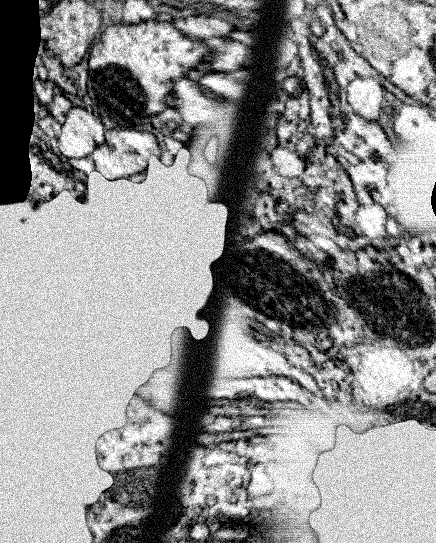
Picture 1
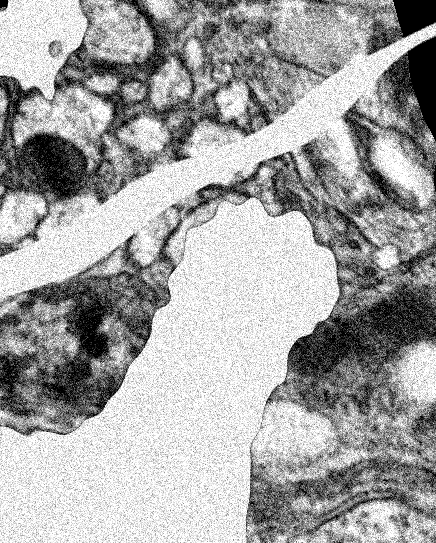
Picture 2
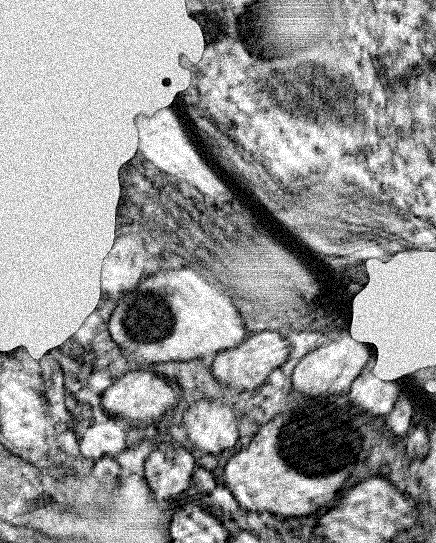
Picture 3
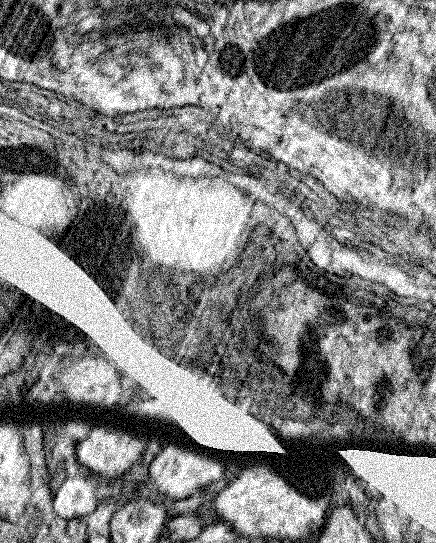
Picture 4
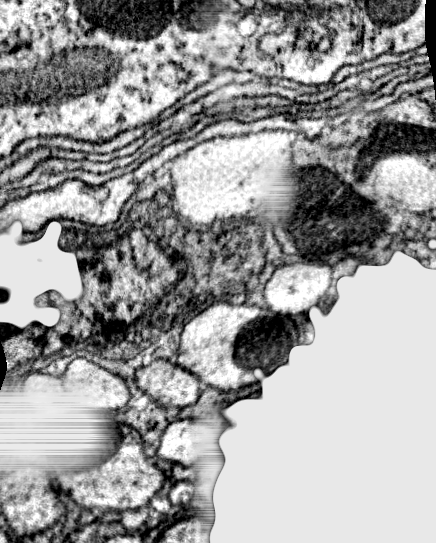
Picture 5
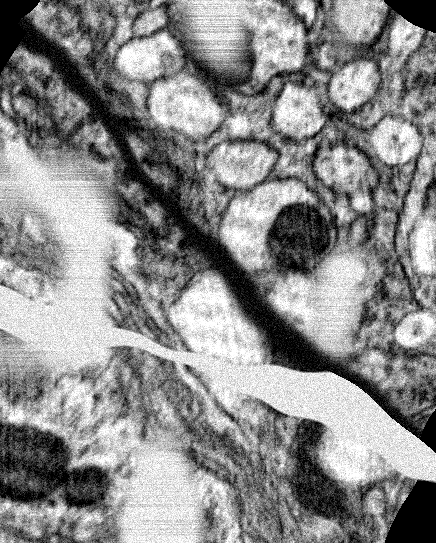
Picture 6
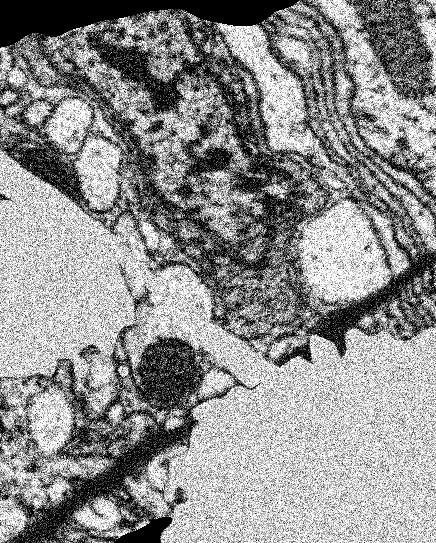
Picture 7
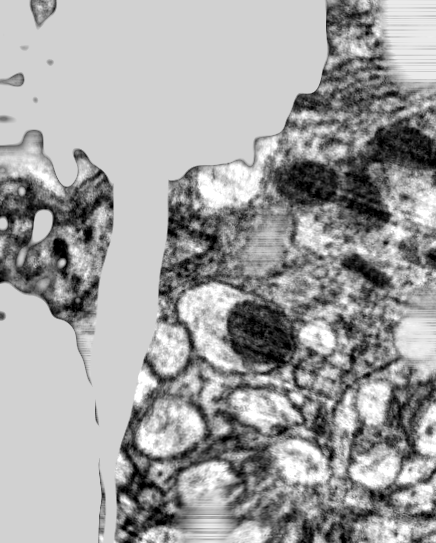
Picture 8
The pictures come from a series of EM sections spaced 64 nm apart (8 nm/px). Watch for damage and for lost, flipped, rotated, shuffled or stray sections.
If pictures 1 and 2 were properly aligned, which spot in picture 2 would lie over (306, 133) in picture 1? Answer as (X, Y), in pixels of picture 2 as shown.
(301, 187)

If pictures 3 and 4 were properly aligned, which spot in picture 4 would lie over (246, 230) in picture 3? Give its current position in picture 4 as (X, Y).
(248, 291)

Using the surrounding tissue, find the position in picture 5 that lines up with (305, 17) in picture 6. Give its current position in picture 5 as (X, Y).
(138, 510)

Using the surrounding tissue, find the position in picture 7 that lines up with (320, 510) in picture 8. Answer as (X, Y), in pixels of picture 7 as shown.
(10, 454)

